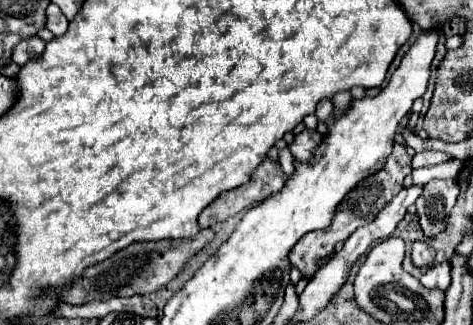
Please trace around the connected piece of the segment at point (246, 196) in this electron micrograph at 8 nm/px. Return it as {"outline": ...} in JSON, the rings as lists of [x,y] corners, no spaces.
{"outline":[[[265,159],[257,171],[251,175],[251,181],[231,189],[223,195],[219,195],[201,215],[199,215],[199,227],[213,227],[215,223],[225,221],[231,215],[237,215],[241,209],[259,203],[273,195],[275,191],[281,191],[283,183],[287,181],[285,173],[281,171],[279,163],[273,163],[271,159]]]}

